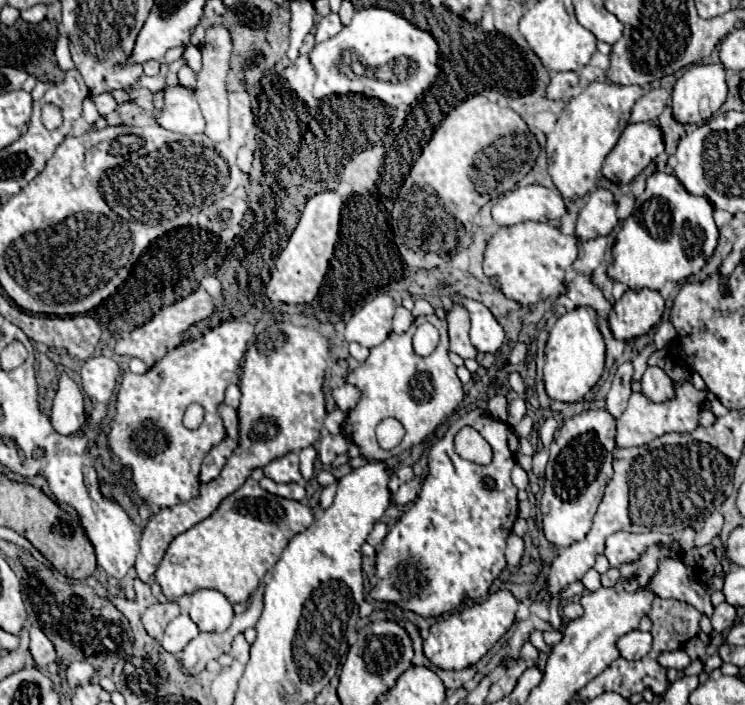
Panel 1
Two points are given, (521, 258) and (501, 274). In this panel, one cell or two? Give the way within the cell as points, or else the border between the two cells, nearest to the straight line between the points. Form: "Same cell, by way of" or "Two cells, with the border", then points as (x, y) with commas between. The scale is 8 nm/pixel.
Same cell, by way of (514, 271)

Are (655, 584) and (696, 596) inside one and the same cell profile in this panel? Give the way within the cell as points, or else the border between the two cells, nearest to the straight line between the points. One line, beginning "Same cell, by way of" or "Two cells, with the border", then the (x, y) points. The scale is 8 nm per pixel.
Same cell, by way of (690, 593)

